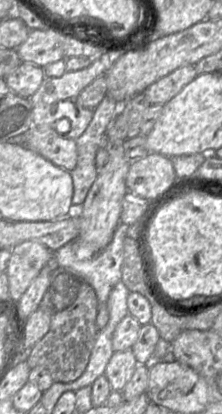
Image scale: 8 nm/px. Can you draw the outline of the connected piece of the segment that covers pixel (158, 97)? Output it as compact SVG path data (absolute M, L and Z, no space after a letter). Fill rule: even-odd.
M194 65L183 66L160 78L142 93L151 105L164 105L176 96L184 86L195 79L196 76Z

